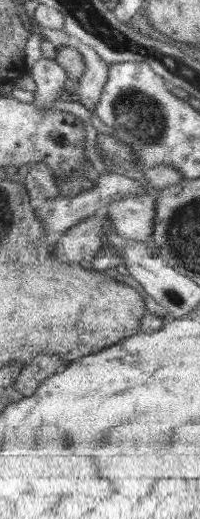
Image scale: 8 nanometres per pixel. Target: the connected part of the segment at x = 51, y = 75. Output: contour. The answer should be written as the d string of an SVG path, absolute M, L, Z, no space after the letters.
M39 58L30 74L38 85L34 104L44 112L55 112L55 101L60 100L65 81L70 78L67 70L55 59Z

